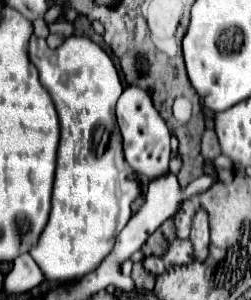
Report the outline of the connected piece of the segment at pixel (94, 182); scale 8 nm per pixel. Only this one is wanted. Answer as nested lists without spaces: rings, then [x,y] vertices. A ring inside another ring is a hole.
[[[32,36],[30,60],[52,96],[60,123],[52,210],[30,256],[42,268],[46,280],[66,282],[96,270],[130,220],[130,168],[122,154],[122,140],[114,114],[122,82],[110,56],[86,36],[70,36],[54,50],[48,48],[44,38]],[[98,130],[102,130],[100,140],[96,138]],[[114,130],[116,142],[110,142]]]

